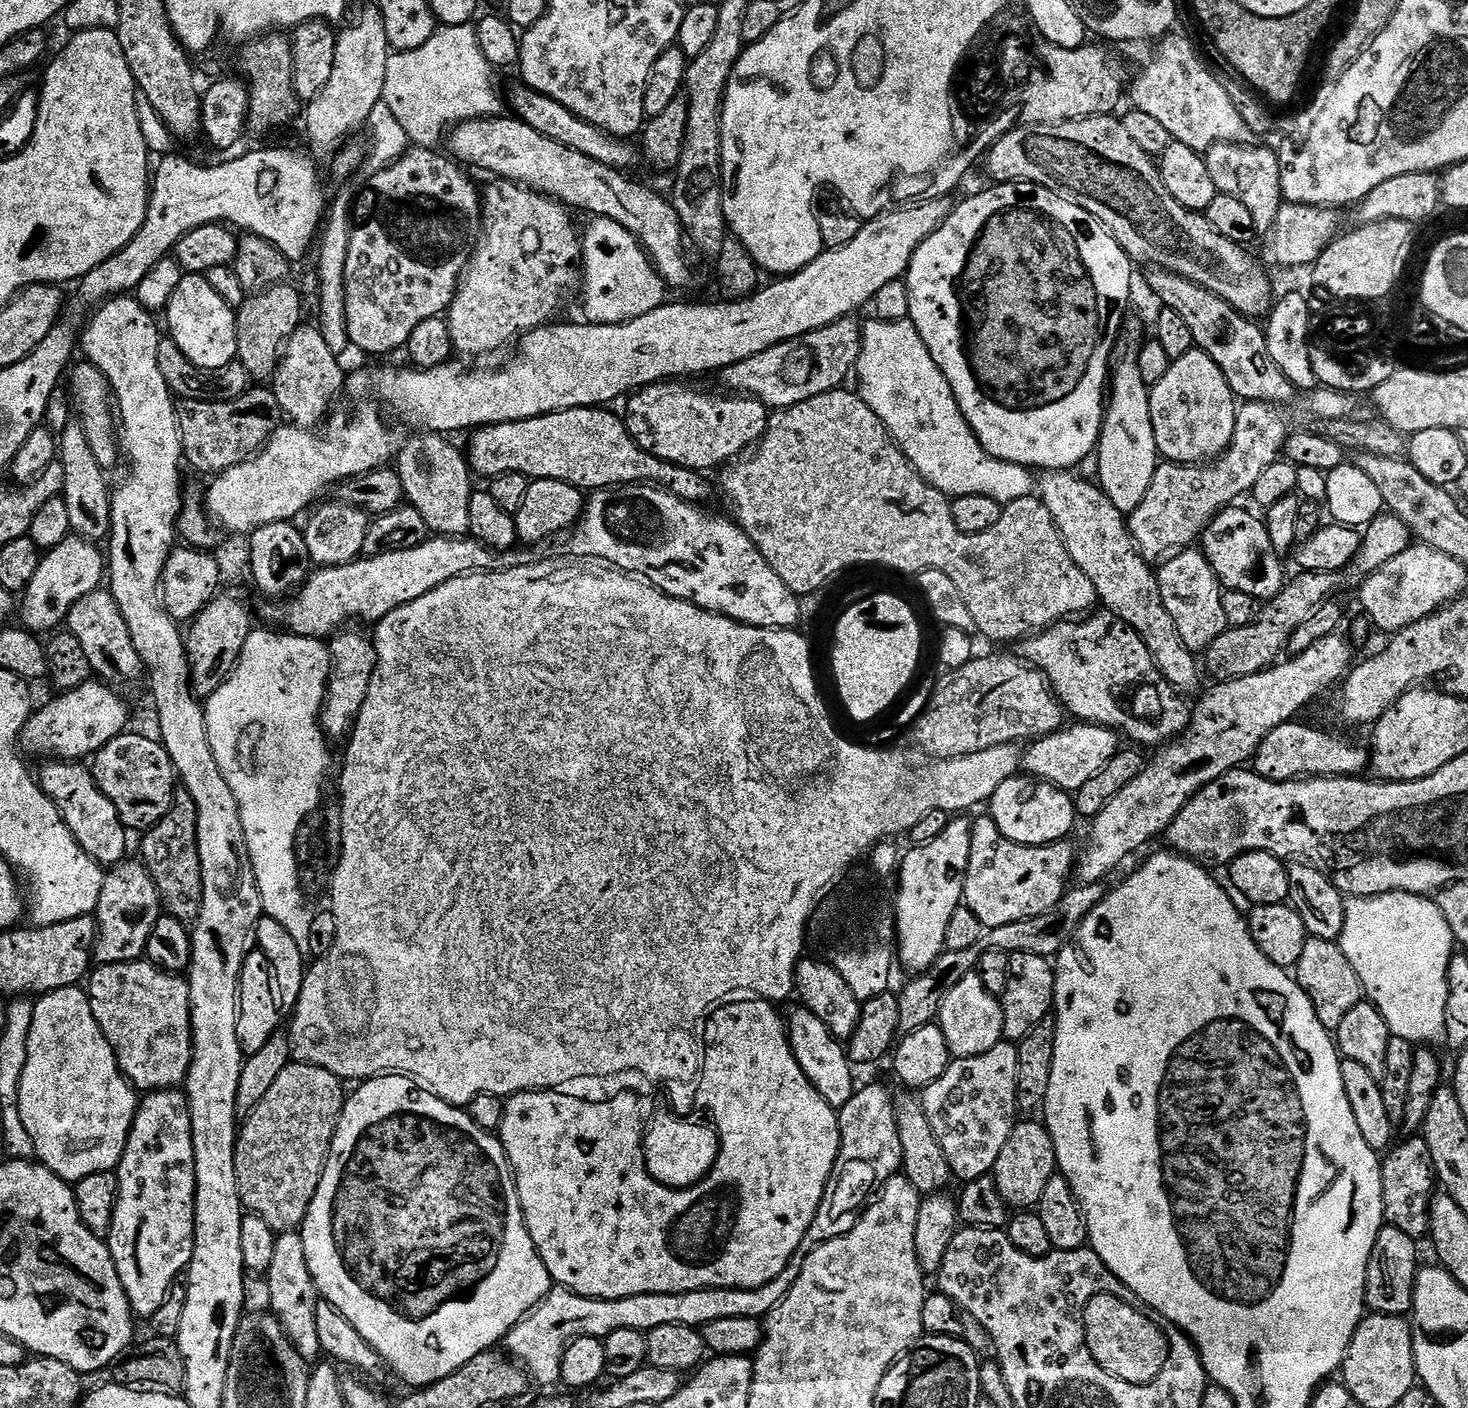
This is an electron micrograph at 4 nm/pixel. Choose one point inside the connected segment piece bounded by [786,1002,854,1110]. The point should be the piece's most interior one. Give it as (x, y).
(824, 1059)

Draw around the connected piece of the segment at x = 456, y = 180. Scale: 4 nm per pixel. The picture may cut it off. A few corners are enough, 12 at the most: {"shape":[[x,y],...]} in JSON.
{"shape":[[409,147],[358,192],[353,349],[447,313],[482,224],[455,159]]}

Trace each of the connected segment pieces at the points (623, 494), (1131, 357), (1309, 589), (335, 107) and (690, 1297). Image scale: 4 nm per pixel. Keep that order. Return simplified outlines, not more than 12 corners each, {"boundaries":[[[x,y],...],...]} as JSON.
{"boundaries":[[[651,484],[571,533],[667,596],[790,628],[800,601],[731,519]],[[1125,319],[1112,350],[1099,488],[1138,510],[1162,460],[1150,422],[1145,336]],[[1387,510],[1334,572],[1301,571],[1202,656],[1217,681],[1258,674],[1324,601],[1359,591],[1413,543]],[[376,6],[339,29],[334,71],[307,101],[317,157],[332,156],[384,98],[390,55]],[[795,1263],[757,1288],[621,1300],[556,1286],[508,1331],[537,1385],[557,1383],[579,1336],[767,1318]]]}

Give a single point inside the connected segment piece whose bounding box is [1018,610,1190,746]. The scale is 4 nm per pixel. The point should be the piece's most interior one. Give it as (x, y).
(1100, 670)

